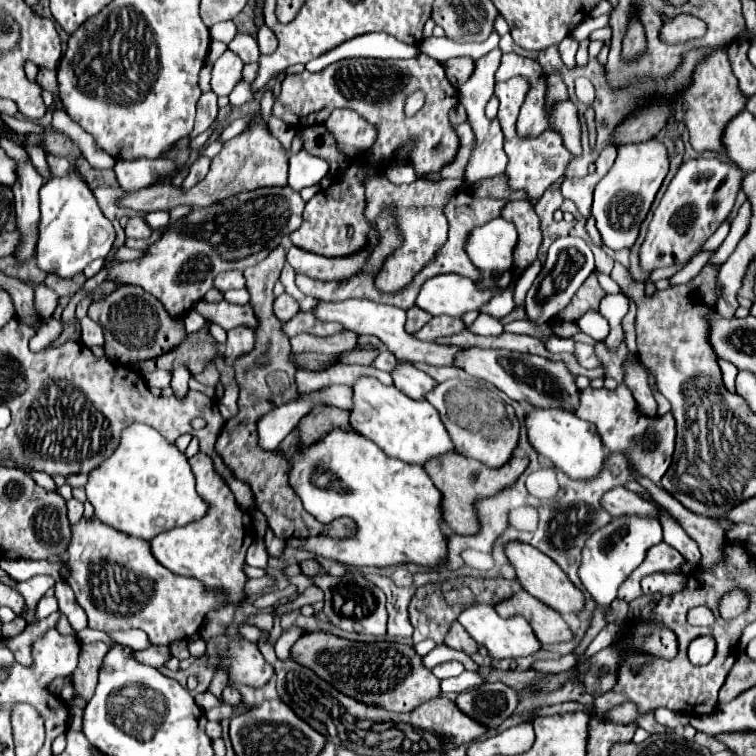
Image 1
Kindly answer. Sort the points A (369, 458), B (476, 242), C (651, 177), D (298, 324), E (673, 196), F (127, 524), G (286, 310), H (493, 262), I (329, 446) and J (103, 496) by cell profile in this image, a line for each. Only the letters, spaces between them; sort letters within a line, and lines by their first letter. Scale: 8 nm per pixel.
A I
B H
C
D
E
F J
G

